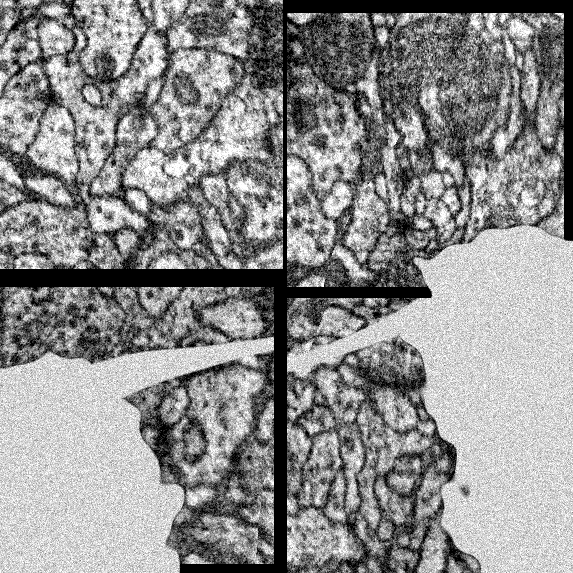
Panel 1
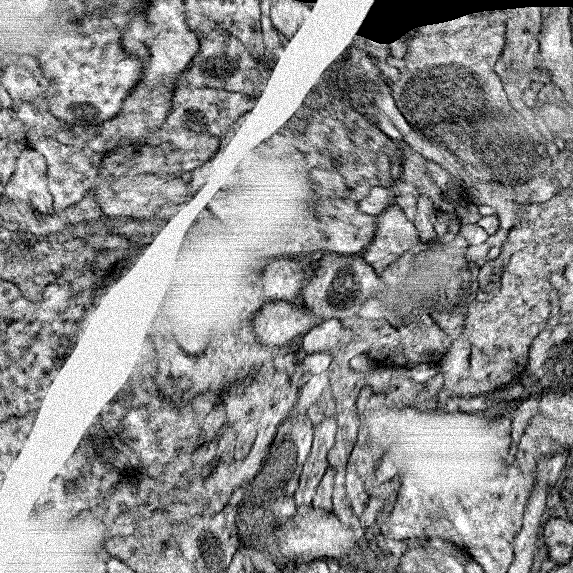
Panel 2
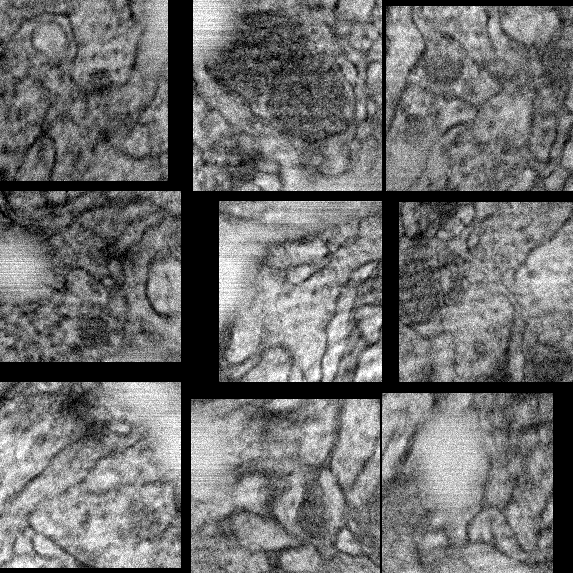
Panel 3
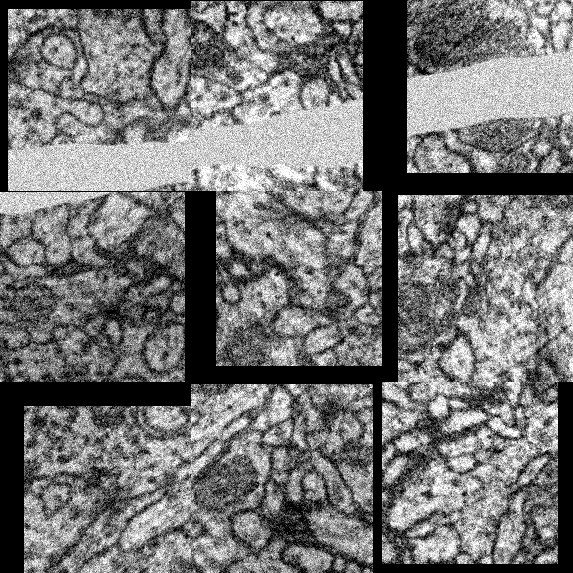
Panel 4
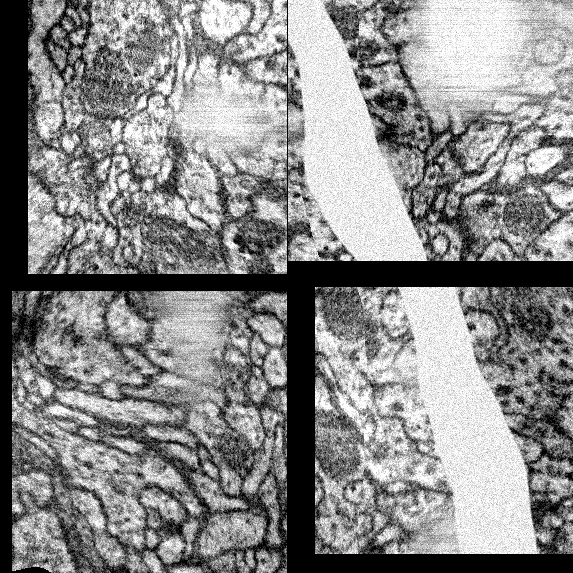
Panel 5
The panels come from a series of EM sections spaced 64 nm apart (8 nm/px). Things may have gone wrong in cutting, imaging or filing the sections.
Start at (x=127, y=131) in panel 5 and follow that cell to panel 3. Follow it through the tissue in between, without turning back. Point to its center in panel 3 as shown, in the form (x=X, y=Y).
(x=234, y=149)

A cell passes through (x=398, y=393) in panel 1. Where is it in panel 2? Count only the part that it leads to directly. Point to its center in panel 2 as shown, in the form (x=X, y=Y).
(x=406, y=394)

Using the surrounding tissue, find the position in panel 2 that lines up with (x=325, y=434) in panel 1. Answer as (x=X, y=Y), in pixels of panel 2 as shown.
(x=326, y=424)

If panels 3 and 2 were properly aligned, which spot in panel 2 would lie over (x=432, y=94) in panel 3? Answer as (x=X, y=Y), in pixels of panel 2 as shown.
(x=213, y=88)

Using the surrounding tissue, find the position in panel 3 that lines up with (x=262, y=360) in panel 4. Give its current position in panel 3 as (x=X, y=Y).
(x=229, y=561)

